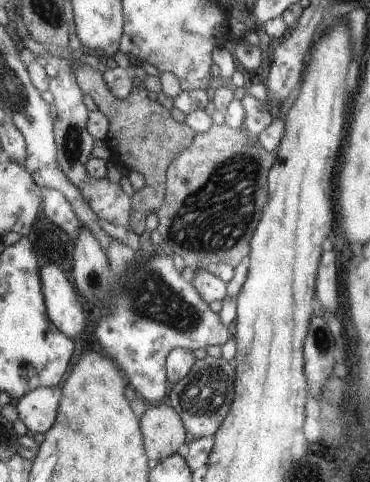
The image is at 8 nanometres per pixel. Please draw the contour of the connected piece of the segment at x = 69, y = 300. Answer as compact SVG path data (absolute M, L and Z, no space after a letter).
M46 263L40 271L43 276L43 294L47 299L48 315L64 335L76 339L84 331L86 315L74 285L56 265Z

